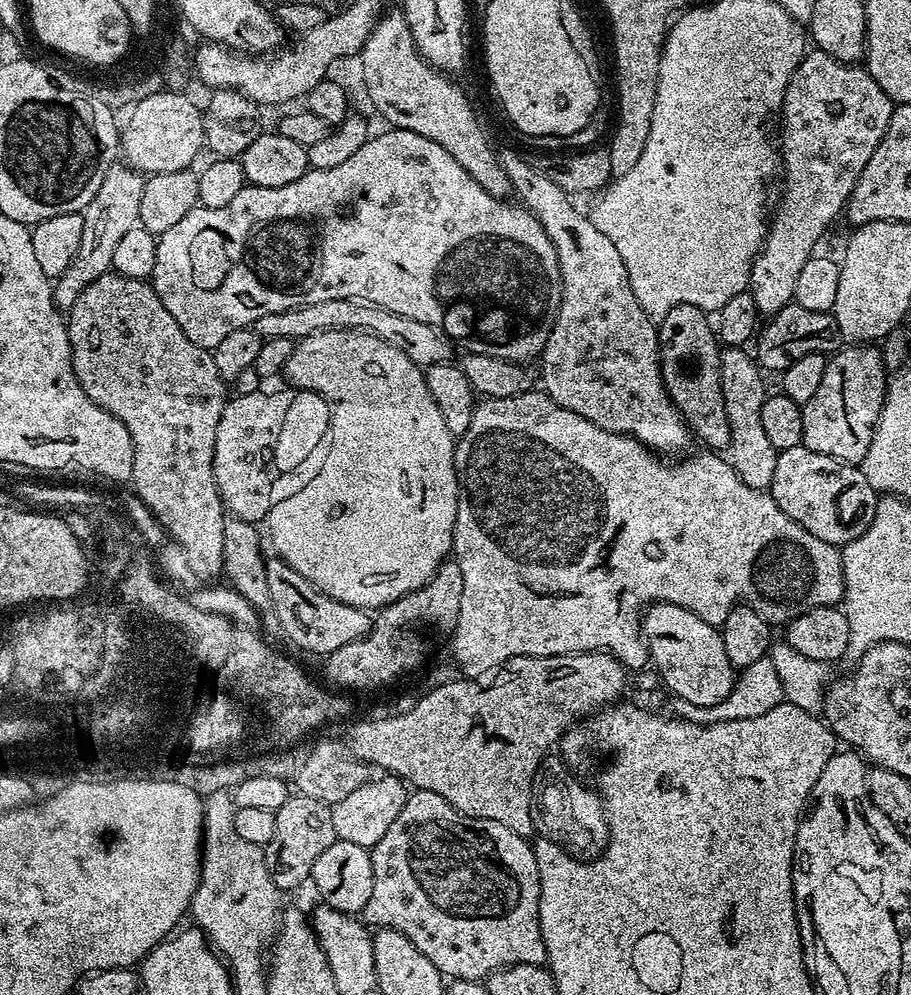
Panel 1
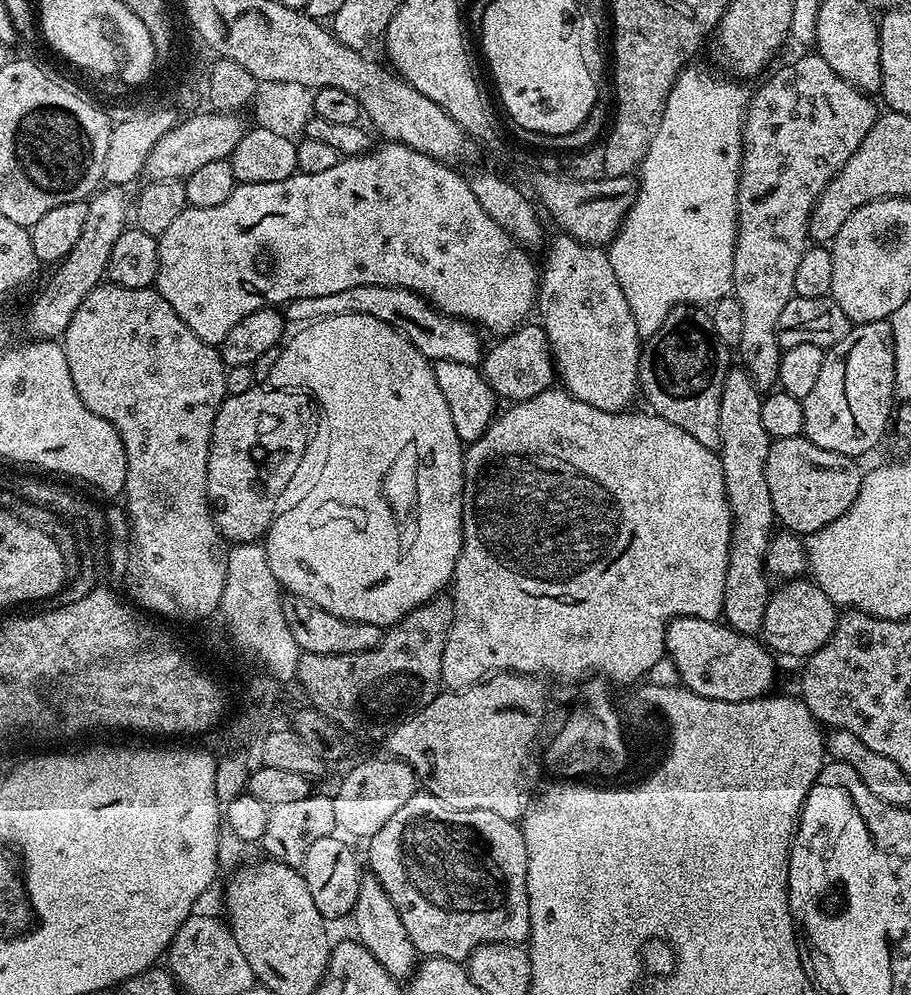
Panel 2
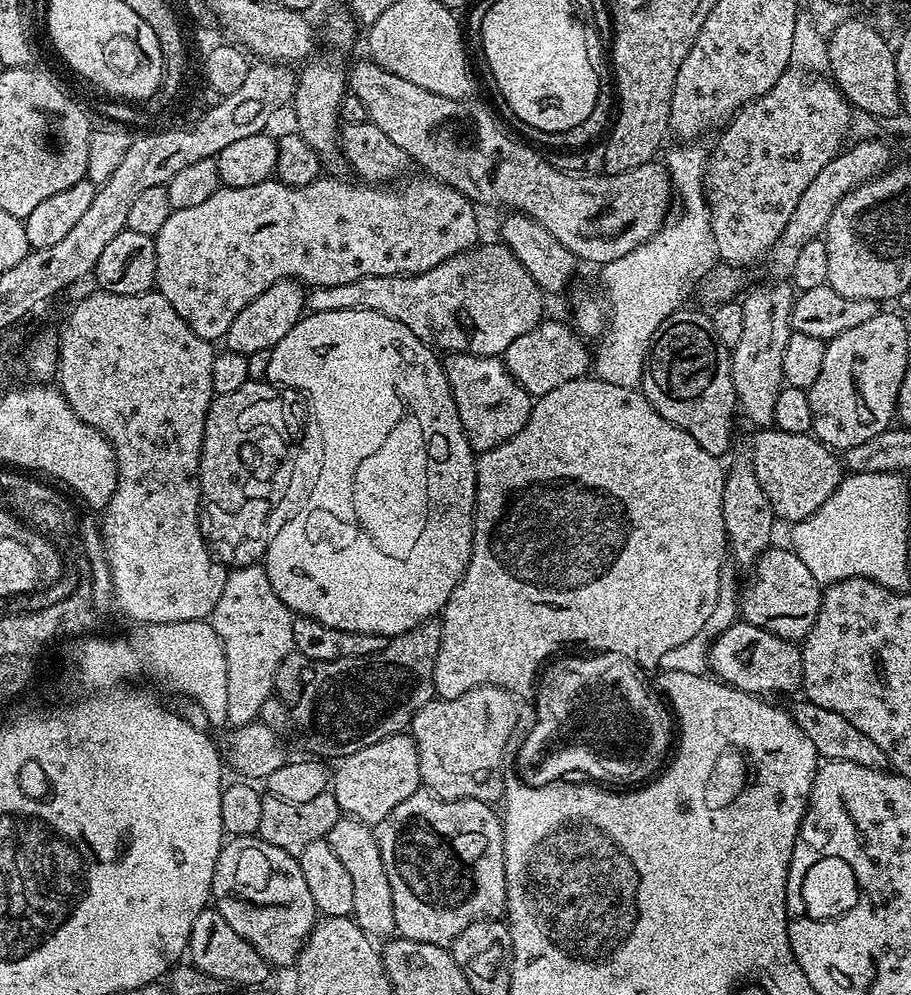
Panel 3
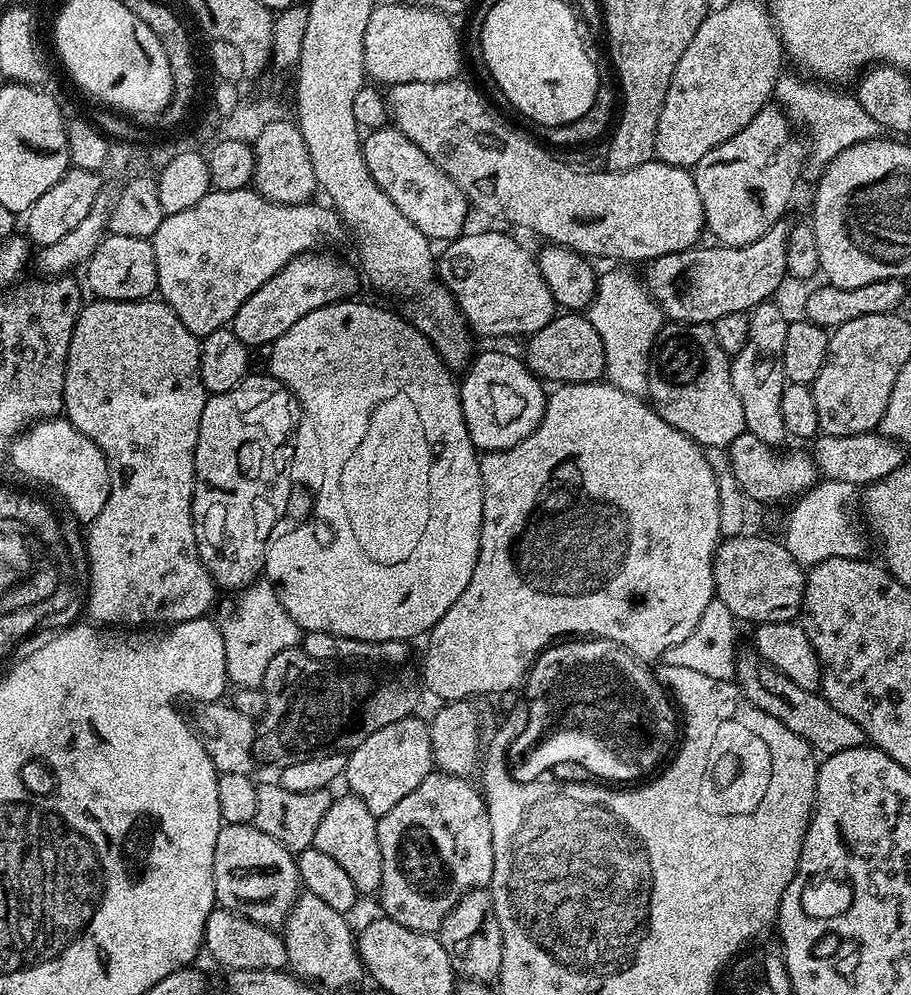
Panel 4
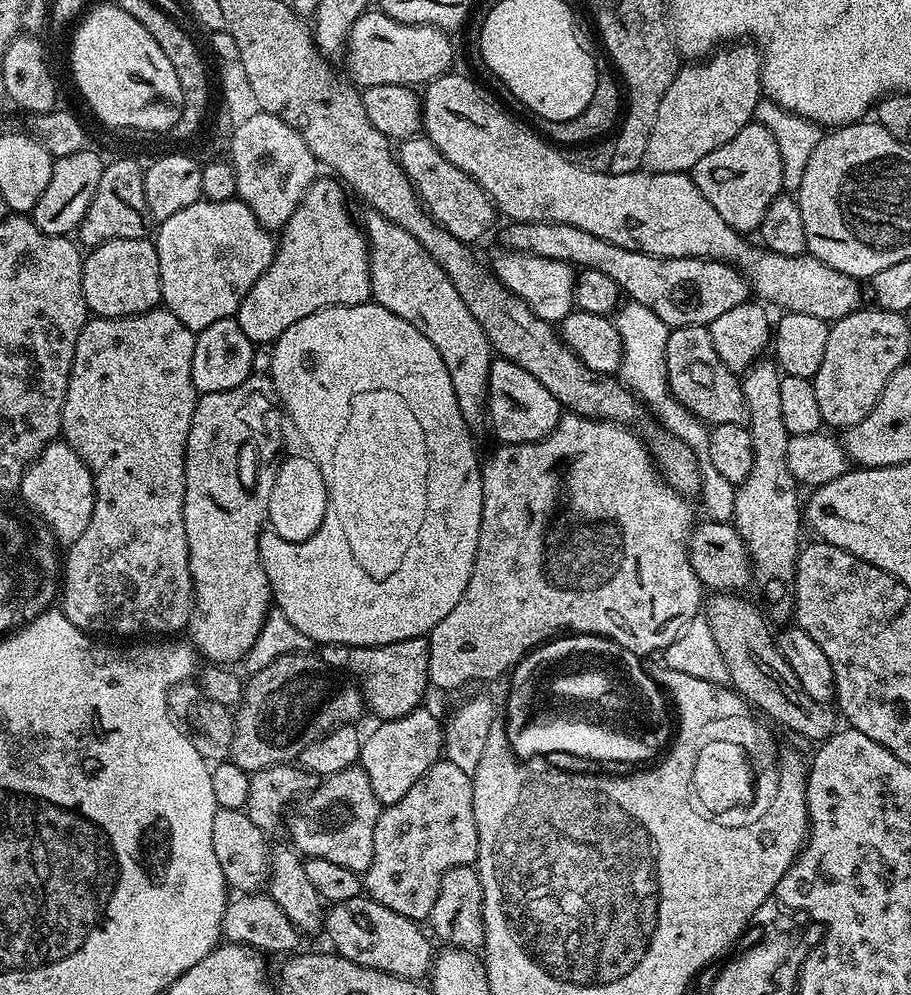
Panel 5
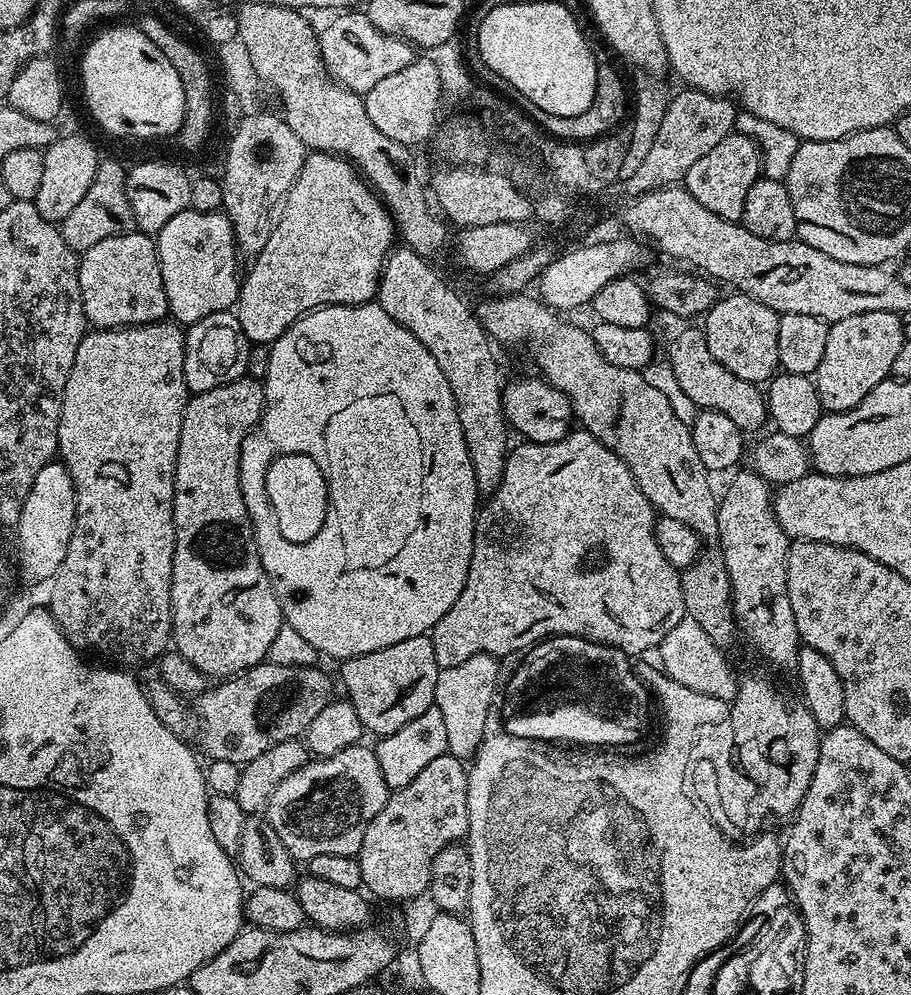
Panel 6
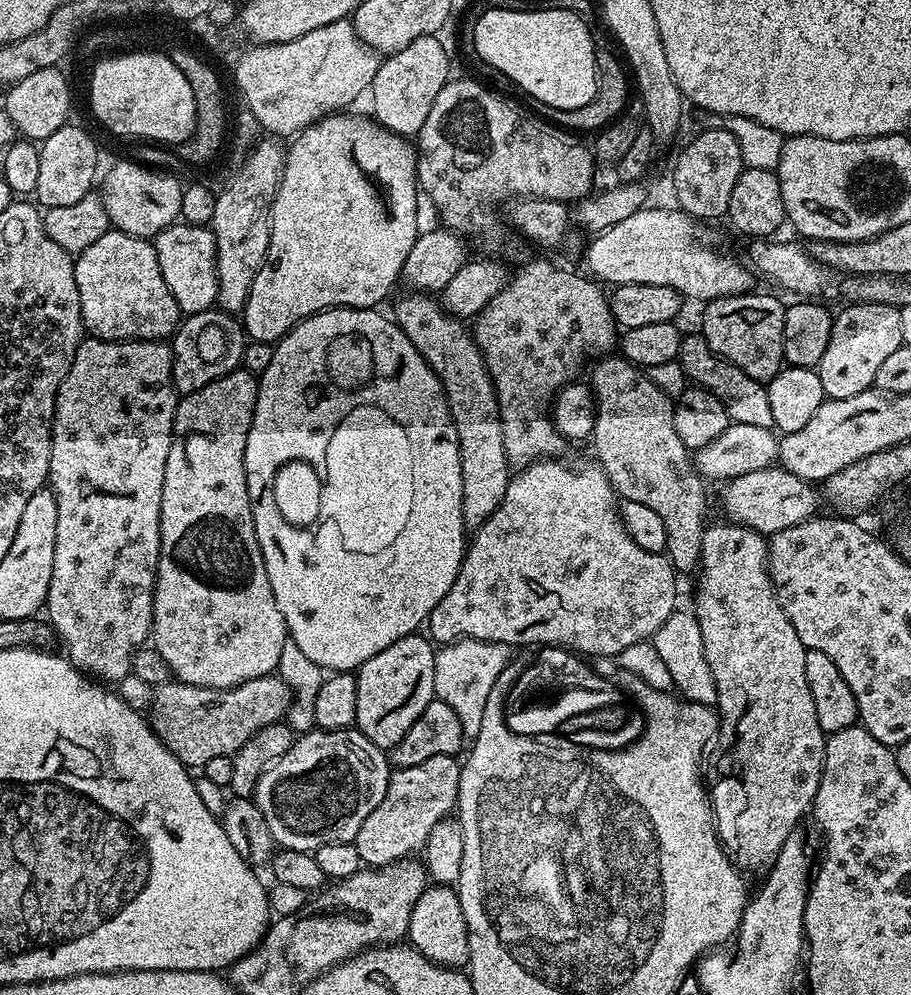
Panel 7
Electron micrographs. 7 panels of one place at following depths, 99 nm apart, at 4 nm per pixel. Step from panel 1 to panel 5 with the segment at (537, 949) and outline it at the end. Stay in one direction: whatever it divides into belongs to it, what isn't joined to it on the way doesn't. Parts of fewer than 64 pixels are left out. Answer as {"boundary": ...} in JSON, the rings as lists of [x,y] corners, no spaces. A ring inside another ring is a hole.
{"boundary":[[[445,758],[436,761],[398,802],[387,805],[381,811],[374,826],[374,858],[362,874],[362,888],[371,899],[376,900],[386,910],[402,914],[417,922],[427,921],[434,902],[438,902],[438,890],[442,878],[450,870],[466,868],[476,863],[478,854],[478,826],[474,822],[474,790],[472,777],[458,770],[454,763]]]}

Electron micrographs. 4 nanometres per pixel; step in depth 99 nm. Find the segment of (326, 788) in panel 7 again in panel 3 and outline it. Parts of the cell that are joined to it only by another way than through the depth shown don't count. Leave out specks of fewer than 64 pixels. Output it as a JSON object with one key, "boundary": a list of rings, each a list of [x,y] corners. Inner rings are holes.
{"boundary":[[[341,818],[328,831],[326,839],[330,850],[334,850],[334,854],[338,854],[338,859],[342,861],[342,867],[350,873],[350,882],[354,889],[352,916],[356,925],[367,936],[373,938],[391,937],[396,932],[394,894],[390,894],[390,878],[386,878],[386,870],[382,866],[375,831],[360,820]]]}

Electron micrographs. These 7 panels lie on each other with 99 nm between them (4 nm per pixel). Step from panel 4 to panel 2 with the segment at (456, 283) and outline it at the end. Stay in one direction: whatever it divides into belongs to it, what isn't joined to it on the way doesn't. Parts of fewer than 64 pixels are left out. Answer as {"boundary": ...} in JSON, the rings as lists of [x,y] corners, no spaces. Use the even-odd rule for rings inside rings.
{"boundary":[[[350,286],[350,290],[338,290],[338,294],[322,294],[322,298],[294,298],[286,305],[287,319],[291,323],[293,320],[296,326],[311,324],[313,320],[347,312],[370,314],[370,318],[386,322],[391,328],[401,332],[423,356],[427,356],[433,362],[449,360],[479,365],[486,352],[485,345],[480,345],[481,333],[477,325],[454,316],[445,316],[432,307],[420,293],[411,292],[409,288]]]}

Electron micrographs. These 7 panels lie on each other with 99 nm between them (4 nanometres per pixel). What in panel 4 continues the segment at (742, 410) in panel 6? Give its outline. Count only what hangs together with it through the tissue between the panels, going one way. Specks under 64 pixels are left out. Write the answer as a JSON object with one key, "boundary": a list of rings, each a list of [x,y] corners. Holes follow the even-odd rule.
{"boundary":[[[668,322],[661,327],[658,343],[654,348],[654,359],[648,369],[647,399],[652,409],[670,426],[674,426],[682,434],[686,434],[696,445],[705,449],[727,449],[738,434],[746,430],[746,418],[742,415],[742,402],[738,394],[734,394],[732,381],[732,361],[729,353],[718,346],[718,338],[711,324],[681,324]]]}

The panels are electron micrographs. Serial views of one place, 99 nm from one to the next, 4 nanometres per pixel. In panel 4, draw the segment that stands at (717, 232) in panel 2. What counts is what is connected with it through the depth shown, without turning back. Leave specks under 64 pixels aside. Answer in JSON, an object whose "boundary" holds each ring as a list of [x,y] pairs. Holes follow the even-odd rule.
{"boundary":[[[616,266],[613,272],[608,272],[599,277],[596,281],[596,297],[593,298],[591,304],[588,305],[586,309],[586,315],[588,321],[592,323],[594,326],[594,330],[598,330],[598,335],[602,337],[602,350],[606,350],[606,380],[607,383],[613,384],[614,386],[618,386],[618,390],[626,390],[626,394],[634,394],[635,396],[643,397],[645,393],[648,391],[648,369],[650,367],[649,357],[653,355],[654,345],[657,343],[658,337],[660,335],[660,330],[662,327],[662,313],[660,310],[660,305],[656,303],[655,300],[652,299],[652,295],[648,292],[645,281],[643,279],[640,280],[635,276],[632,272],[627,272],[627,267],[624,266]]]}

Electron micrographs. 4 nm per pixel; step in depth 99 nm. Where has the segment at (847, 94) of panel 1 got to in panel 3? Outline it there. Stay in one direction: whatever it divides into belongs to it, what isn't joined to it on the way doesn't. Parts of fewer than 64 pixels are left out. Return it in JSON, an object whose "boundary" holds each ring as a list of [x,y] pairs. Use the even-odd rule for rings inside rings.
{"boundary":[[[789,70],[782,74],[782,78],[778,78],[778,82],[774,82],[774,86],[770,86],[770,90],[766,90],[766,94],[762,94],[756,100],[751,100],[745,104],[731,120],[728,121],[723,129],[720,138],[720,145],[716,150],[712,150],[708,158],[708,166],[704,174],[704,197],[708,200],[708,208],[712,213],[712,237],[716,239],[716,250],[719,259],[723,263],[733,266],[749,266],[755,260],[763,261],[771,252],[772,247],[778,242],[778,238],[786,230],[786,224],[790,222],[790,214],[794,214],[794,206],[798,206],[798,198],[802,198],[802,193],[806,191],[806,186],[810,186],[810,182],[814,182],[814,177],[818,175],[818,170],[822,170],[822,166],[826,166],[826,162],[830,162],[845,147],[846,141],[849,139],[850,129],[852,126],[852,118],[854,109],[849,104],[846,97],[842,95],[839,88],[832,83],[831,79],[825,78],[820,74],[813,74],[806,71]],[[784,282],[768,283],[772,284],[764,284],[743,297],[742,339],[736,348],[731,349],[736,403],[743,417],[745,414],[757,429],[774,425],[774,406],[778,406],[778,394],[786,387],[782,374],[782,353],[793,334],[793,289]]]}

